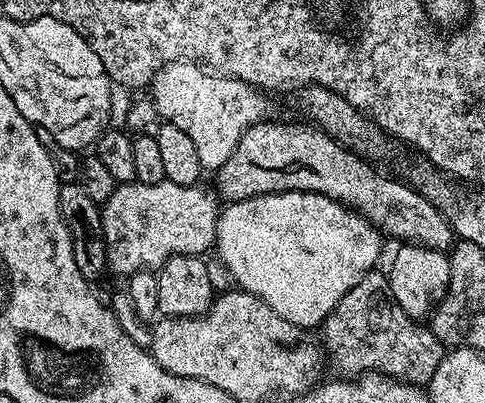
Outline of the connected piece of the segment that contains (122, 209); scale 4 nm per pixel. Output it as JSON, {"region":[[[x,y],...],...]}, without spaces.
{"region":[[[136,181],[116,184],[111,197],[101,207],[101,224],[105,238],[105,261],[110,272],[128,277],[137,271],[159,269],[172,255],[200,255],[212,248],[217,236],[219,199],[212,190],[204,191],[204,186],[188,187],[168,181],[147,185]]]}

